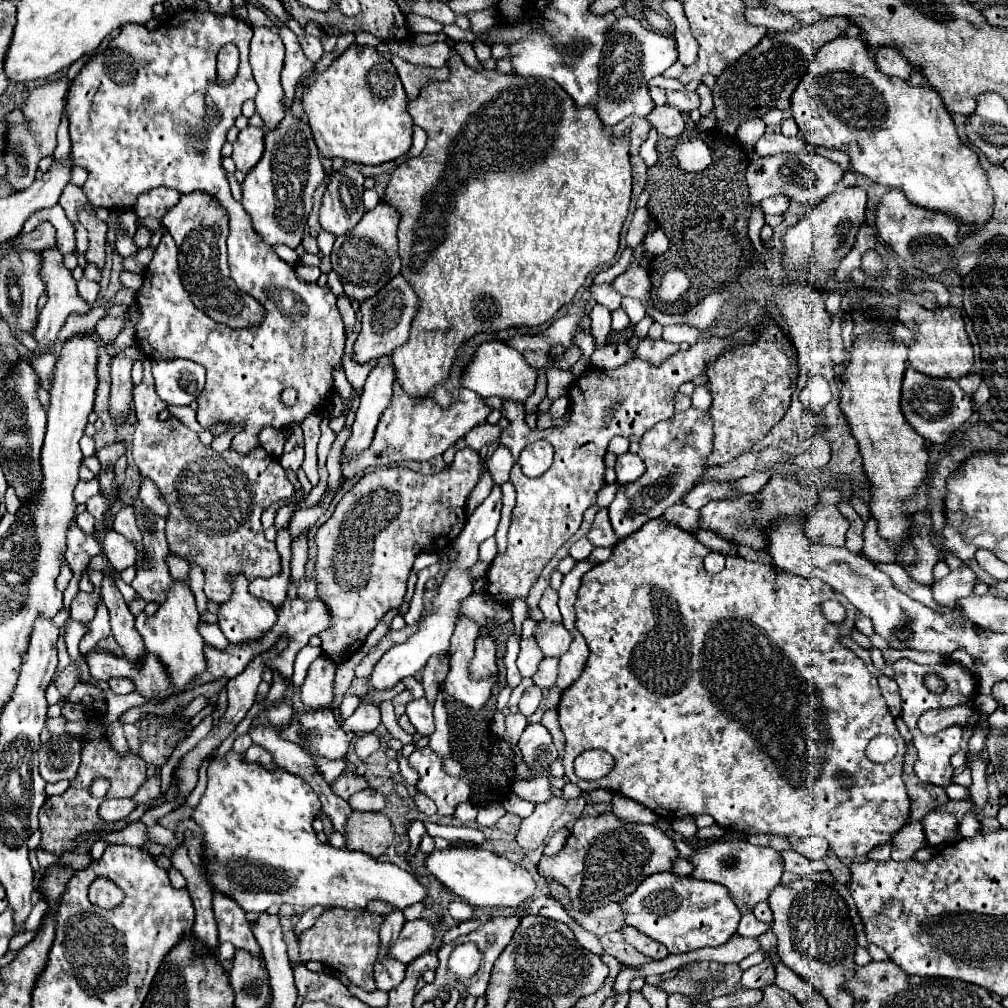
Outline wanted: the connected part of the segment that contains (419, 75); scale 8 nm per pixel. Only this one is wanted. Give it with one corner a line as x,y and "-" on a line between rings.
391,55
391,63
395,65
399,79
405,87
405,93
411,99
415,99
419,95
419,89
427,83
427,79
437,79
437,81
447,81
449,77
449,67
441,67
441,69
433,69
433,67
421,67
421,65
413,65
409,61
405,61
399,55

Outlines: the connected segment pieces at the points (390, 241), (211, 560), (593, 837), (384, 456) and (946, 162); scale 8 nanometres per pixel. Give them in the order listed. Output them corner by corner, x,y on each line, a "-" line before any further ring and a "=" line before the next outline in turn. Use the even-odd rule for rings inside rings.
377,205
363,215
359,225
335,239
331,251
331,265
333,271
339,275
347,297
355,301
365,301
365,297
373,297
387,281
399,275
401,261
397,253
397,223
399,213
393,207
=
149,359
143,361
143,373
143,381
133,389
137,417
133,459
141,475
159,487
169,505
165,533
171,553
199,565
205,575
207,599
223,603
231,597
231,581
237,575
253,581
257,577
269,579
281,571
275,543
269,543
263,535
261,513
279,499
291,497
295,487
277,457
265,449
253,449
247,455
231,449
217,453
209,445
203,445
197,433
187,429
177,417
161,421
159,411
165,409
165,403
155,393
=
613,813
579,817
565,847
555,857
541,857
537,871
545,883
559,883
567,889
569,905
589,913
613,901
625,901
649,875
669,871
677,849
655,825
621,823
=
395,383
391,405
385,409
385,413
379,419
379,425
373,437
373,445
367,451
355,455
353,459
343,461
341,465
343,477
351,479
357,471
363,471
365,467
387,467
387,465
395,465
395,463
409,461
409,459
429,461
431,457
445,453
445,449
453,445
457,439
461,439
471,427
483,423
491,411
493,409
485,403
485,399
481,399
471,389
461,389
457,403
453,403
449,411
441,409
429,397
413,405
413,397
409,397
399,387
399,383
=
841,35
819,49
807,75
791,97
791,111
807,143
845,151
857,173
867,175
871,181
885,187
903,189
911,203
949,213
965,223
983,223
989,219
993,193
987,185
985,171
977,163
977,153
961,143
939,93
929,85
915,87
909,81
899,81
897,77
881,73
863,37
-
823,95
831,101
823,101

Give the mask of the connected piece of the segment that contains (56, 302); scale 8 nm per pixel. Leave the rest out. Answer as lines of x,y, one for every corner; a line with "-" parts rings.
55,247
43,249
43,251
39,251
39,255
41,255
41,277
43,277
45,293
47,293
49,301
39,311
39,323
37,323
37,329
33,333
33,337
39,343
39,351
35,351
33,355
45,353
45,347
51,345
57,339
57,333
59,333
61,325
65,323
65,319
69,317
69,313
73,313
73,311
91,311
91,303
87,303
83,297
79,297
79,293
77,293
77,281
73,279
71,269
65,267
63,255

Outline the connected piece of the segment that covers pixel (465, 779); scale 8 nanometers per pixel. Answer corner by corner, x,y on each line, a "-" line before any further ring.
429,746
415,750
407,761
417,773
419,773
419,761
421,761
421,771
425,773
419,773
419,781
415,789
427,795
429,799
433,799
439,815
453,815
459,803
469,801
472,795
470,768
466,767
465,775
461,777
453,777
445,773
443,761

